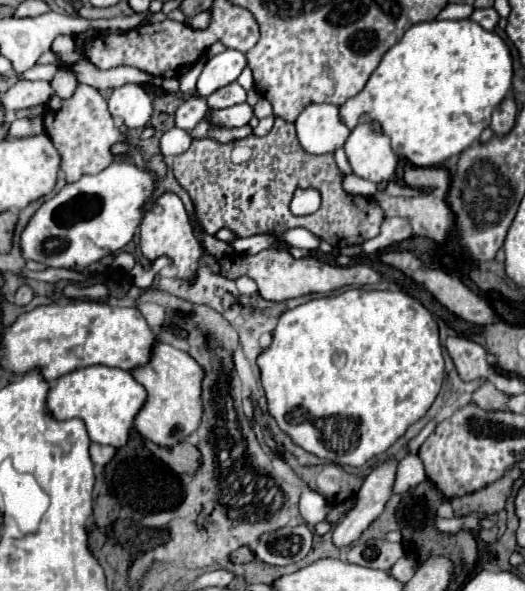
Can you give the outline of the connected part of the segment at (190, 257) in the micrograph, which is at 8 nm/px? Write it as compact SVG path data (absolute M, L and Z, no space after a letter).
M163 192L155 202L153 202L155 208L161 208L161 210L147 210L143 220L141 220L141 252L149 258L149 260L155 260L157 256L161 254L167 254L171 256L173 264L177 266L179 270L179 278L191 278L195 272L195 264L203 258L203 246L197 242L197 238L193 236L193 230L189 226L189 218L187 218L187 210L181 202L181 198L173 192Z

